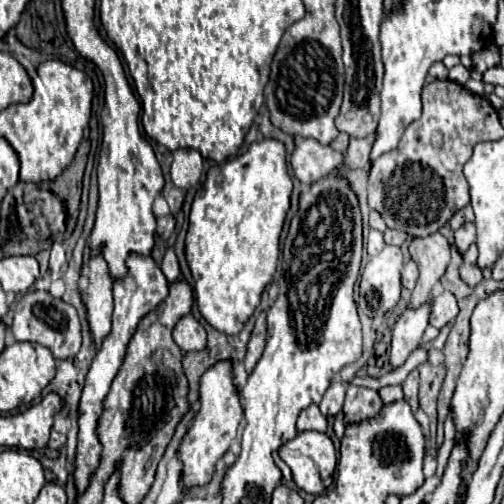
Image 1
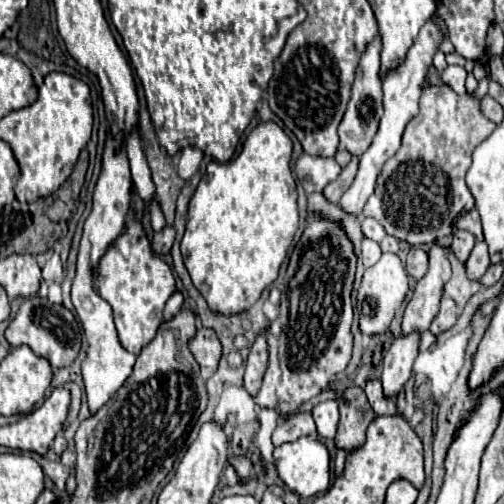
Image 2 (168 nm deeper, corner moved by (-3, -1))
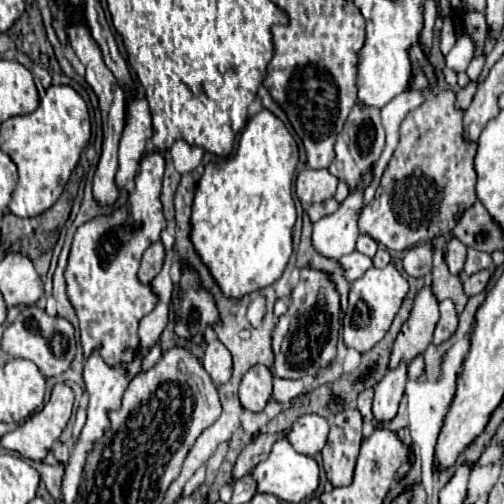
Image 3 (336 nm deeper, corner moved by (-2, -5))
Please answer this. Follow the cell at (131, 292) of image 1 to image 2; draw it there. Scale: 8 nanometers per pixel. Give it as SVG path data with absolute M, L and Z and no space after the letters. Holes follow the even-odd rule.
M139 220L125 224L125 232L113 242L111 250L99 262L99 274L95 280L99 296L105 298L115 314L115 326L119 332L119 342L127 352L137 354L155 336L161 320L163 308L169 296L175 292L175 278L171 268L151 252L149 240L145 238Z

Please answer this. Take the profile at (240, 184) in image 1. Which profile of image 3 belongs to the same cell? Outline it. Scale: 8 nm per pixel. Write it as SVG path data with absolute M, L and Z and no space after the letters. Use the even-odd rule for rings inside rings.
M262 108L250 118L234 156L206 164L192 206L194 248L216 278L224 296L242 298L276 282L292 254L296 208L292 180L298 144L284 122Z

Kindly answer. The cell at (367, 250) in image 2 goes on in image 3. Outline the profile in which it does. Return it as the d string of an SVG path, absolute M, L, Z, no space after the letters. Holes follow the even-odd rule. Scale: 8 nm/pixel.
M354 250L354 254L348 254L346 258L340 258L338 262L340 262L340 266L344 270L344 278L348 282L358 280L368 268L372 268L372 260L366 258L364 254L358 254L356 250Z

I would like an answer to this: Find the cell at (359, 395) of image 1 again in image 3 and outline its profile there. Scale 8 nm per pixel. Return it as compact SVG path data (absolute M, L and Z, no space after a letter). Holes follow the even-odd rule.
M342 410L336 414L328 442L322 450L322 466L334 488L352 482L354 464L362 444L362 416L358 410Z

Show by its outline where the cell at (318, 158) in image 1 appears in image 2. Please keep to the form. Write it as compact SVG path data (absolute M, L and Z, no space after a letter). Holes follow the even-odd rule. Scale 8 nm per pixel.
M301 154L295 162L295 174L303 184L305 192L321 192L329 182L333 182L341 172L341 166L335 158Z

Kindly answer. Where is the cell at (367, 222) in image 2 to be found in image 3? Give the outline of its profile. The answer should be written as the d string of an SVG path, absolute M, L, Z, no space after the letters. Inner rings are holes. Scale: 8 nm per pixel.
M360 234L358 242L356 242L356 250L358 250L358 252L366 254L368 258L372 258L372 256L376 254L376 248L378 248L378 244L376 244L376 242L374 242L370 236L366 236L366 234Z

